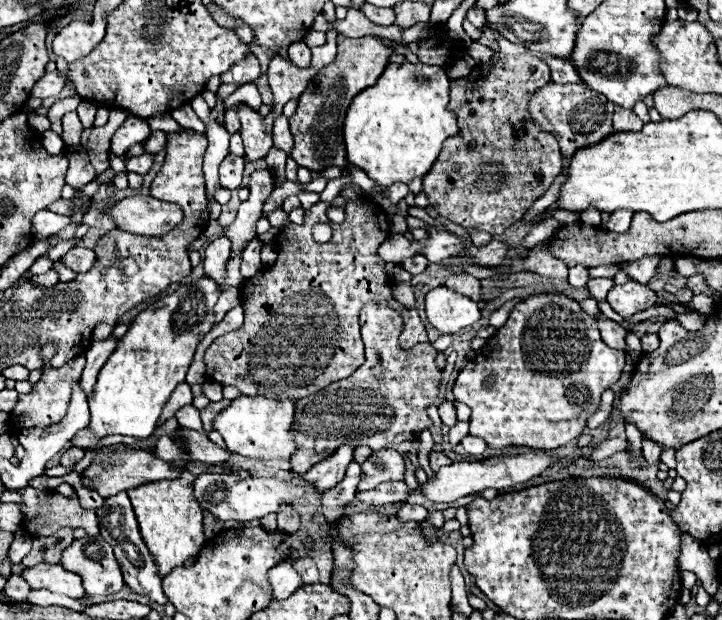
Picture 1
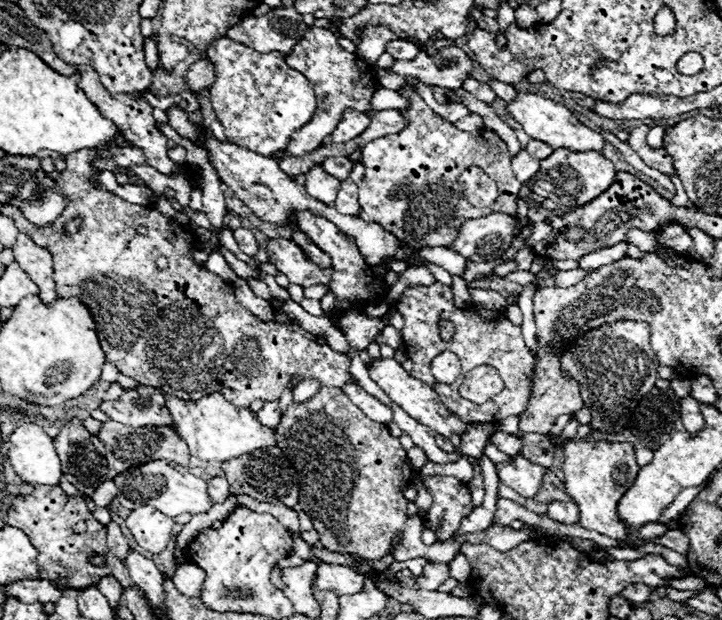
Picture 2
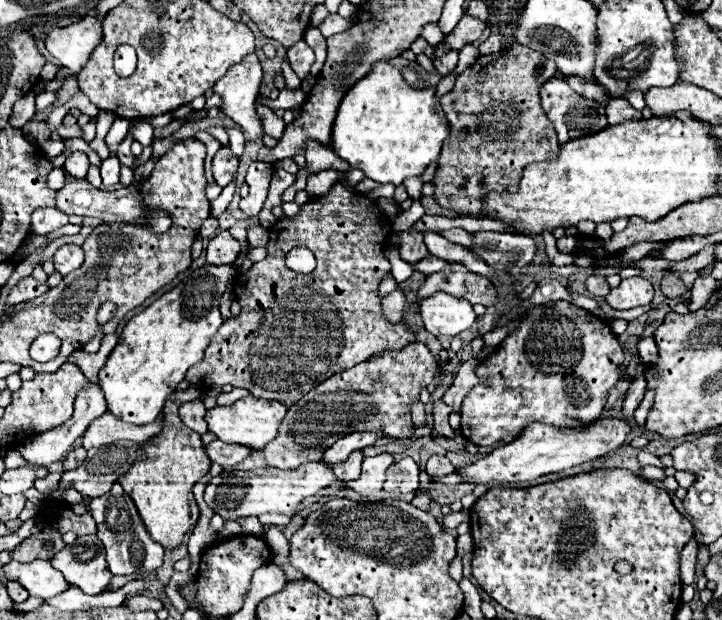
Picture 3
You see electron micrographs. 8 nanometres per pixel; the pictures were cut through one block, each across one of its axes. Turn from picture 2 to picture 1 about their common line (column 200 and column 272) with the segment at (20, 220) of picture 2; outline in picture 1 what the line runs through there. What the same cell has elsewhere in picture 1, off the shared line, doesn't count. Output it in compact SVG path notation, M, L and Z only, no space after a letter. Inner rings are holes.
M336 198L330 206L346 208L342 224L332 222L326 210L306 210L304 224L292 224L278 234L278 258L274 266L262 268L244 280L240 286L244 326L232 334L218 336L206 350L204 364L208 380L222 386L236 386L244 396L290 400L300 400L336 380L344 380L366 360L358 316L368 302L388 304L400 312L404 318L400 346L404 350L418 342L428 342L418 312L394 300L390 276L384 272L384 260L376 254L390 234L388 216L378 204L366 198L356 202ZM318 222L332 226L332 240L326 244L312 240L310 230Z

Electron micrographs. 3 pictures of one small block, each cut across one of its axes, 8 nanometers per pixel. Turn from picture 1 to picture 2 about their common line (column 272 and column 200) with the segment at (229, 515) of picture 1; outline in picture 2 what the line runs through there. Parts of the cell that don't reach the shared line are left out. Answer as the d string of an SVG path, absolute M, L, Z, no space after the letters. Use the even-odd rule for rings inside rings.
M154 460L138 468L130 468L118 474L114 482L118 486L116 498L128 510L136 510L138 506L154 506L162 514L176 518L182 512L200 514L212 508L212 502L208 498L208 484L202 478L190 474L184 466L178 466L176 462L170 460Z

